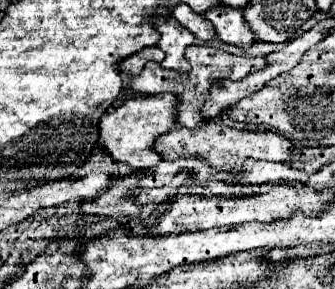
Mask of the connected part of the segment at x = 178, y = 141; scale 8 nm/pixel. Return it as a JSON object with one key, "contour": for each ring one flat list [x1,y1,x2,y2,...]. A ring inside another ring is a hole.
{"contour":[[215,118,209,120,201,128,175,128,169,134,161,136,157,140,155,150,165,158,165,160,177,160,177,158,187,158,187,156,197,156,205,158,213,170,225,170,225,172,237,172,237,160,243,158,253,158,253,160,267,160,267,162,291,162,293,160,293,144,281,134,273,132,261,132,261,130,237,130,225,126,221,120]]}

